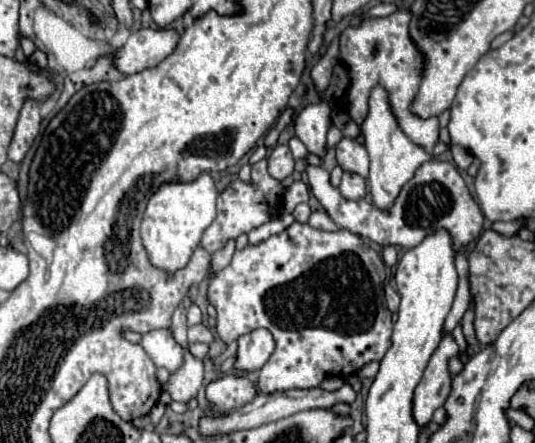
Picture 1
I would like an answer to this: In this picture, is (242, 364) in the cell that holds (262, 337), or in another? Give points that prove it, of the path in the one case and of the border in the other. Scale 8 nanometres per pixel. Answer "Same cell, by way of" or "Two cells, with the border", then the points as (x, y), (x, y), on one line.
Same cell, by way of (243, 364)

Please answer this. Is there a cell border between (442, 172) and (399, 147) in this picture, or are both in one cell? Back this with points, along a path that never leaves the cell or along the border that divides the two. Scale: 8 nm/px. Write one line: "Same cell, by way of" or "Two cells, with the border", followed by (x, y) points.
Two cells, with the border (368, 199), (381, 211), (389, 212), (389, 209), (397, 200), (401, 189), (414, 177), (417, 169), (427, 161), (440, 158)

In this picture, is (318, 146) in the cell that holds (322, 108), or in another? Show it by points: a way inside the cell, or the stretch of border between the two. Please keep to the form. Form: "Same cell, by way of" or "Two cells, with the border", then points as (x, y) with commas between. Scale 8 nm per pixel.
Same cell, by way of (321, 128)

